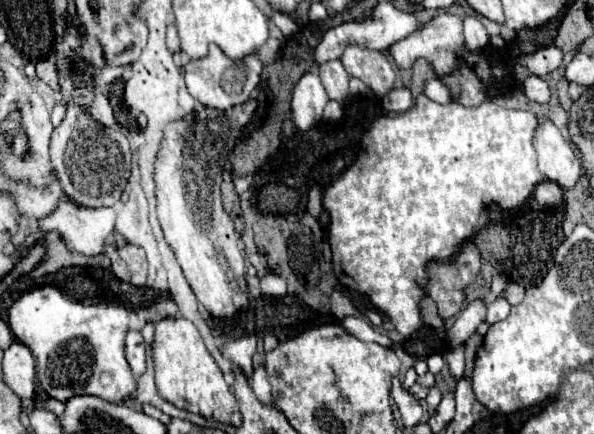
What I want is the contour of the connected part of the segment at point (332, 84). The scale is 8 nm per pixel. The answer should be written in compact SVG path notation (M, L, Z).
M329 60L317 66L317 74L331 100L343 102L349 94L349 74L345 72L341 60Z

